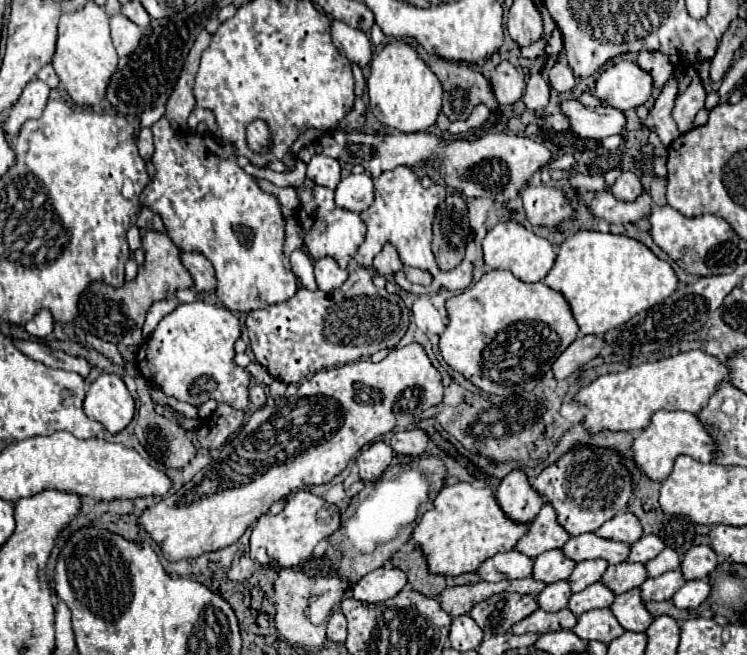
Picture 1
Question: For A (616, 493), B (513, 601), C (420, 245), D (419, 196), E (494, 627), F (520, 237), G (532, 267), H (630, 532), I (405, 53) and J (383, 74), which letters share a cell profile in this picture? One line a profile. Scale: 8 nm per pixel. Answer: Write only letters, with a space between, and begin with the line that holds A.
A
B E
C D
F G
H
I J

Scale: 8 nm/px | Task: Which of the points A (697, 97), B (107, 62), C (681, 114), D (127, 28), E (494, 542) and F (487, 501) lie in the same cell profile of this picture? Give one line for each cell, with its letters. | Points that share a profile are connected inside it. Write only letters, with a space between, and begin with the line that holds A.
A C
B
D
E F

